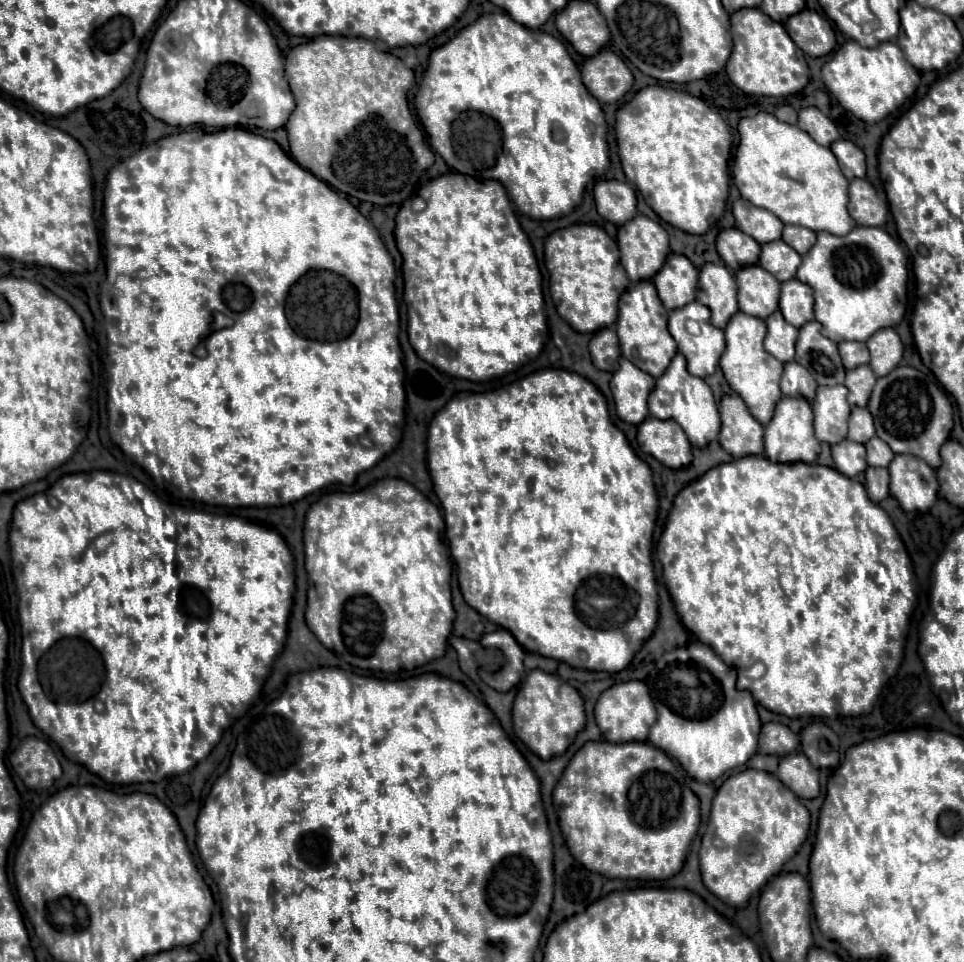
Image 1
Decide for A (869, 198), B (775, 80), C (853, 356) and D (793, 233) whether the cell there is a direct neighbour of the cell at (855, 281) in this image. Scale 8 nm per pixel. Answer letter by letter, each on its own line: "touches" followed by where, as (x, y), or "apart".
A: touches (869, 226)
B: apart
C: touches (852, 340)
D: touches (812, 245)

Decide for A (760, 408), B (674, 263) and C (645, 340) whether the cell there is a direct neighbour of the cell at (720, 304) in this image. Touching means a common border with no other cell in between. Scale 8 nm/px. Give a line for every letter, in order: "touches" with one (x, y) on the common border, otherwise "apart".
A: touches (730, 318)
B: touches (697, 284)
C: apart

